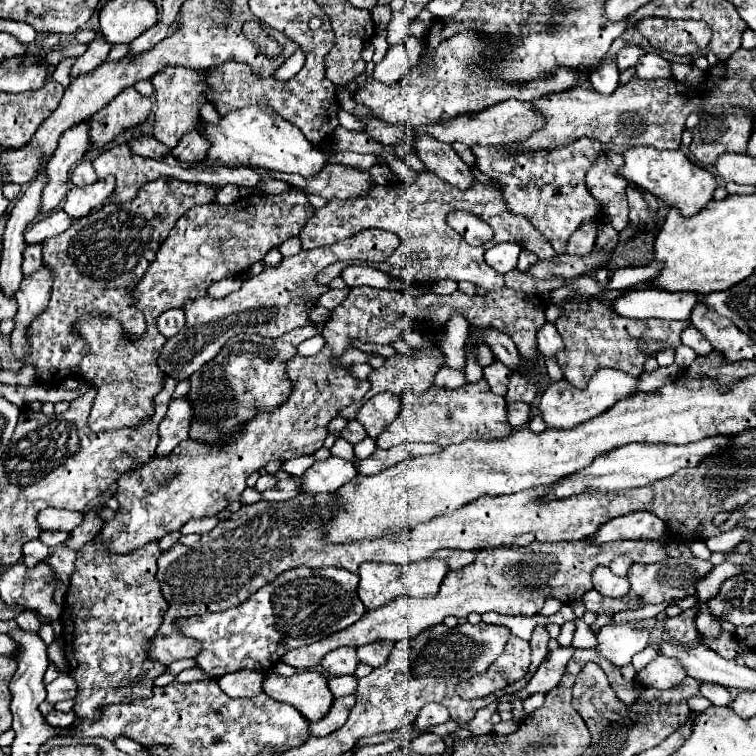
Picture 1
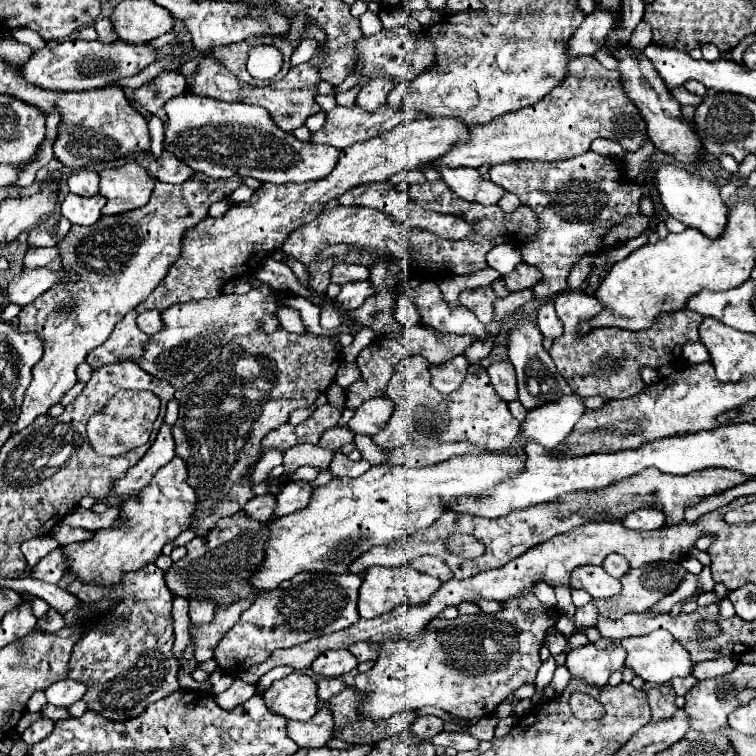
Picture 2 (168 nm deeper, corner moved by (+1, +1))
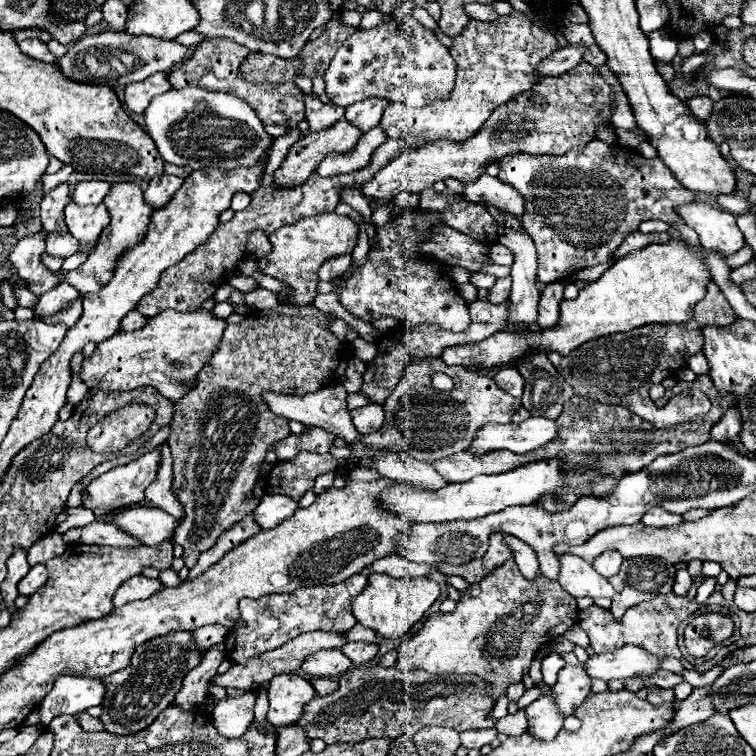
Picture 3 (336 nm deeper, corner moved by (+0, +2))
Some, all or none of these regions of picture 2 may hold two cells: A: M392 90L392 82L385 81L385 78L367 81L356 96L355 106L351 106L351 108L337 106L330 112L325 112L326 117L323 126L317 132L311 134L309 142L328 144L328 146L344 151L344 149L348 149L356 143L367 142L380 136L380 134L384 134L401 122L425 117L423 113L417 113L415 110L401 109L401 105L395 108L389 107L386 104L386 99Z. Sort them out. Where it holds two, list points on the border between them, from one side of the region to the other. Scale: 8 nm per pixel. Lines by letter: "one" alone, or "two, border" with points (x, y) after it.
A: two, border (385, 103), (374, 112), (366, 112), (355, 105)

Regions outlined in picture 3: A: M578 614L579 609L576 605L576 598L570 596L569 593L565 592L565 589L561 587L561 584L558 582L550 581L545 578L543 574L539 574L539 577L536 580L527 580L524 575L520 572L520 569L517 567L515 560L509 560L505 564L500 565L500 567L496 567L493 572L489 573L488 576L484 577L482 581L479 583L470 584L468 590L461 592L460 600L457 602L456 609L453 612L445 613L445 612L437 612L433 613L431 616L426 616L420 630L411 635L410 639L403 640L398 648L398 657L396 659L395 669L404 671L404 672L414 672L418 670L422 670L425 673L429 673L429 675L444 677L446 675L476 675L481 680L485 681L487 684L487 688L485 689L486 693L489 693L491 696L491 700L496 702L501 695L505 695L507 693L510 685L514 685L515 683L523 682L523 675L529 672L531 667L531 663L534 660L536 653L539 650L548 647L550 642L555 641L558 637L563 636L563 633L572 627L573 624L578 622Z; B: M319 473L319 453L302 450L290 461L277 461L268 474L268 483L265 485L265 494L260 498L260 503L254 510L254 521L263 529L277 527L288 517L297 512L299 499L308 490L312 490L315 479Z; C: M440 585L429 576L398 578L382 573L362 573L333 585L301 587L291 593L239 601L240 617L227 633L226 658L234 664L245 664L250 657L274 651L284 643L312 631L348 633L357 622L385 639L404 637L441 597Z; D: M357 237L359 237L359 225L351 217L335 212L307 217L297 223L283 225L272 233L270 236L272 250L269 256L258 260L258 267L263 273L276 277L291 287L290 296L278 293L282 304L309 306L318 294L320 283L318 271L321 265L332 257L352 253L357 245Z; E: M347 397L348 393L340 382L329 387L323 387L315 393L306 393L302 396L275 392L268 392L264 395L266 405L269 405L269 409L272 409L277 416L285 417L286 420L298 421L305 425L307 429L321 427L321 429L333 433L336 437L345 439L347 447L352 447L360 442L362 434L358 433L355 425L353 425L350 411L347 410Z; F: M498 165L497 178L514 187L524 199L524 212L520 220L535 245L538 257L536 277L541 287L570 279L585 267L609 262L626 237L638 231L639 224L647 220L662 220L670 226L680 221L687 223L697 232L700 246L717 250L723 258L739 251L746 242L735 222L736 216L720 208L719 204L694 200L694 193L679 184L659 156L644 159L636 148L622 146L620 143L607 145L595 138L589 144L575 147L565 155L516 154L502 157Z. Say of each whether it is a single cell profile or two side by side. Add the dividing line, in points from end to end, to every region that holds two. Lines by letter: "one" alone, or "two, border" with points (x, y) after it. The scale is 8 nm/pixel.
A: one
B: two, border (265, 493), (284, 493), (297, 502)
C: two, border (368, 573), (367, 584), (351, 603), (352, 614), (358, 621)
D: one
E: one
F: two, border (693, 201), (683, 203), (675, 208), (676, 214), (681, 220)

